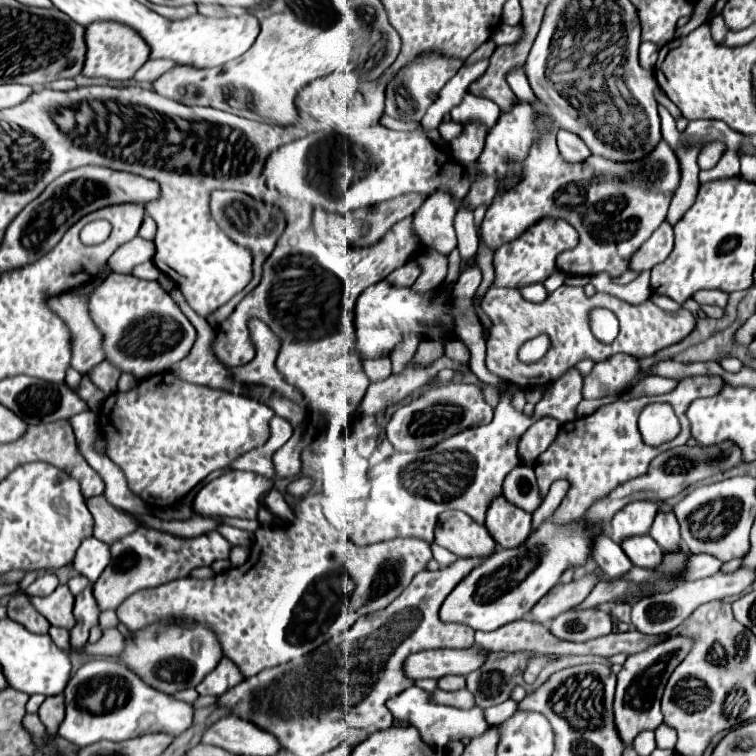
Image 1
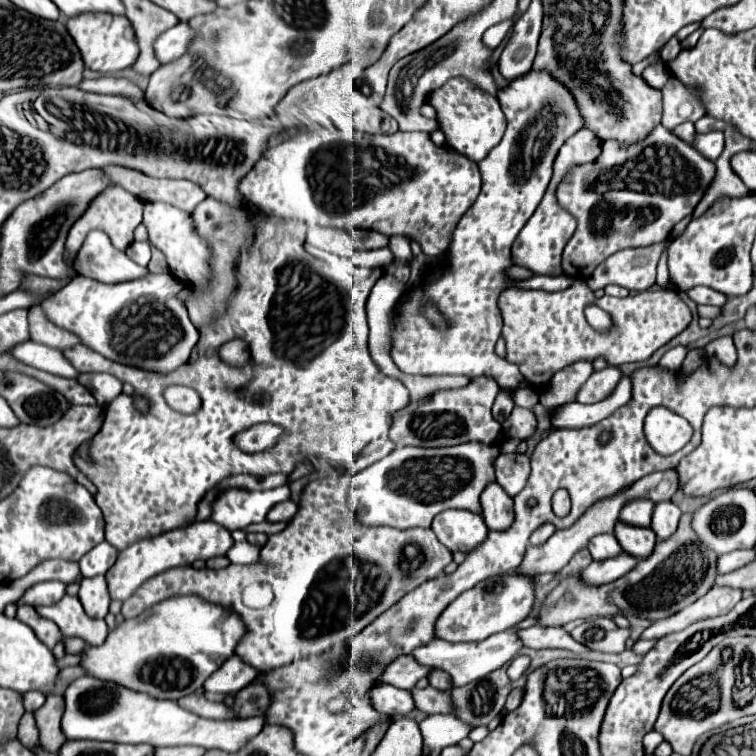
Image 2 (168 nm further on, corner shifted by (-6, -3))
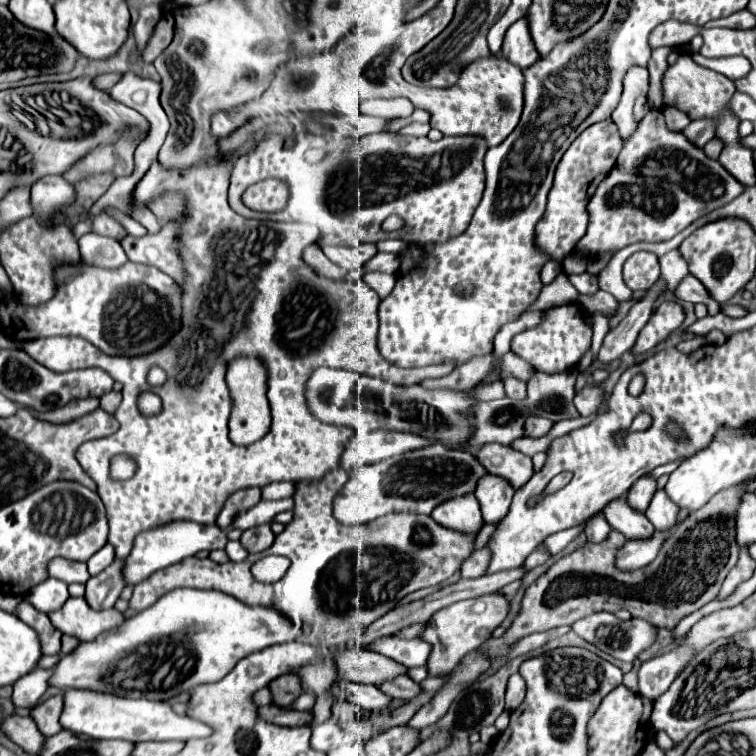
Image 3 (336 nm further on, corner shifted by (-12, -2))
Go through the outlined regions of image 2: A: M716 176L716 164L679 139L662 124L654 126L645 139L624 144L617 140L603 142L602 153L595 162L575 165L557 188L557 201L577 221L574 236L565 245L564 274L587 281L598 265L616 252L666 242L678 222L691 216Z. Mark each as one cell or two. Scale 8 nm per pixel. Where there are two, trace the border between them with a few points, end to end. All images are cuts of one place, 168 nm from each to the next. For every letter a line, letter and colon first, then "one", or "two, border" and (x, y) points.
A: one

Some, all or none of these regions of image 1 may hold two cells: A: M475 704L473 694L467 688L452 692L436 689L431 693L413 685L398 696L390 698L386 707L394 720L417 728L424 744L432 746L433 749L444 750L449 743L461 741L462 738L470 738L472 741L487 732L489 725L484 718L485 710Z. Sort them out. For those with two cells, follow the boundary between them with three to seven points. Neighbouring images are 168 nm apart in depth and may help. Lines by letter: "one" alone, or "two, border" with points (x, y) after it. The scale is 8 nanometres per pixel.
A: two, border (432, 693), (431, 697), (438, 703), (453, 707), (471, 708), (474, 704)

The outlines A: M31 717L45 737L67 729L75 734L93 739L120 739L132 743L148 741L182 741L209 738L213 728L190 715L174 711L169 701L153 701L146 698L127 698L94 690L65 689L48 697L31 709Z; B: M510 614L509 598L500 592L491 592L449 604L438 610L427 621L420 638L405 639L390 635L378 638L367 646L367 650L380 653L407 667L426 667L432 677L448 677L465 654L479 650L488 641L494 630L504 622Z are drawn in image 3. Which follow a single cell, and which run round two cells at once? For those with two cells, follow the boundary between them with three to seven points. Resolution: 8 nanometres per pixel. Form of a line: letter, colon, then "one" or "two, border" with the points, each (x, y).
A: two, border (62, 692), (63, 706), (59, 715), (59, 723), (63, 728)
B: two, border (420, 638), (431, 645), (430, 656), (425, 666)

